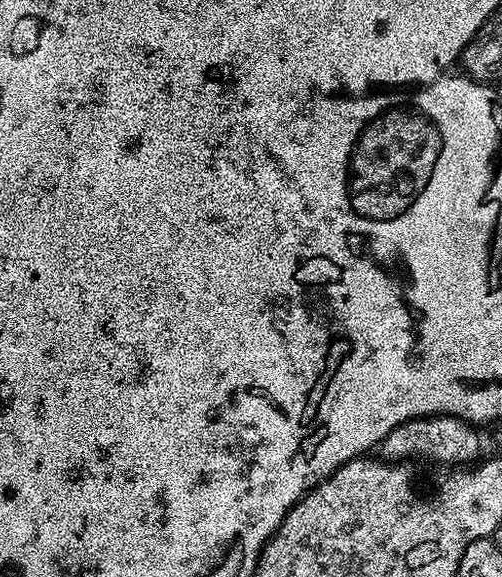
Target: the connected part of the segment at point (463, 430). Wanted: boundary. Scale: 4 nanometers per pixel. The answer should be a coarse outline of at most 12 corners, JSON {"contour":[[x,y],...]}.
{"contour":[[417,417],[381,443],[391,463],[479,460],[482,437],[458,417]]}

